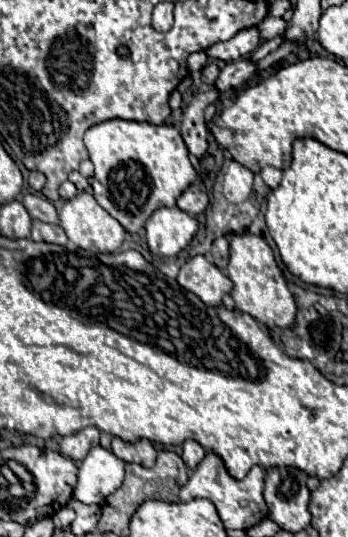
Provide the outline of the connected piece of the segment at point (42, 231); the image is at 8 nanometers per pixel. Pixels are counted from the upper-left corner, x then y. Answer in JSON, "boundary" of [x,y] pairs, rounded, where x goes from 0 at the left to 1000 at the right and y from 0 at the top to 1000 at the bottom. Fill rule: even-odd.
{"boundary":[[[121,412],[92,415],[92,445],[98,449],[132,449],[132,453],[161,453],[161,456],[190,456],[195,441],[172,419],[144,419]]]}

